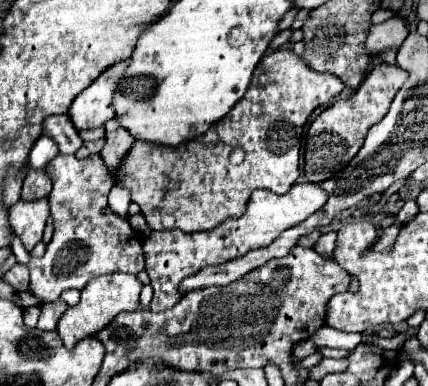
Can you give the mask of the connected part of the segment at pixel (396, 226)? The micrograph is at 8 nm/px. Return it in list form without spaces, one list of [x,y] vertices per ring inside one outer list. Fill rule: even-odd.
[[[395,221],[395,223],[389,225],[387,229],[383,229],[381,235],[379,235],[379,239],[377,239],[375,245],[373,245],[373,251],[389,251],[389,249],[393,247],[397,235],[399,235],[399,229],[401,229],[401,223],[399,223],[399,221]]]

